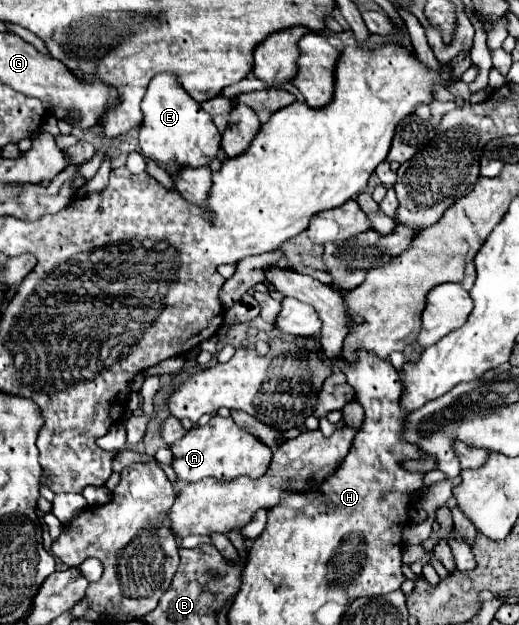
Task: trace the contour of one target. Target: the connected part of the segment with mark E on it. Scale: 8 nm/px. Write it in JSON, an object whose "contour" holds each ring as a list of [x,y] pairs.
{"contour":[[[160,73],[150,81],[148,91],[142,99],[142,113],[144,113],[144,125],[140,127],[140,149],[146,159],[164,167],[166,173],[176,175],[184,167],[208,167],[212,163],[212,159],[218,155],[220,131],[212,123],[212,117],[194,99],[190,99],[190,95],[180,87],[180,83],[174,79],[174,75]]]}

